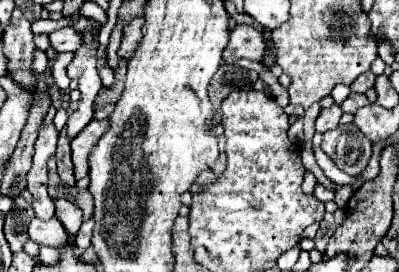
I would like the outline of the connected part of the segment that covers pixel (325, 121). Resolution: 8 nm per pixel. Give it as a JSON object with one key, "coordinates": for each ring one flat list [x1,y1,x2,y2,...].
{"coordinates":[[334,103,328,109,322,109,318,119,316,119,316,131,324,133,324,131,330,131,330,129,336,129,340,117,342,117,342,109,340,109,338,103]]}

